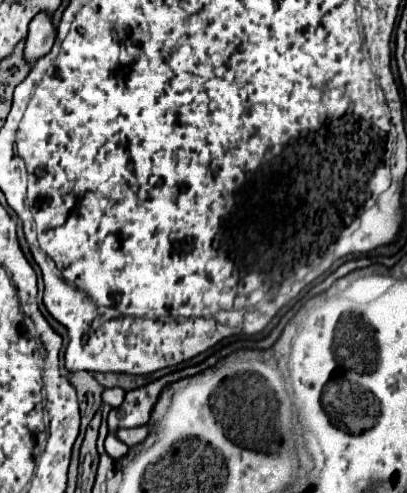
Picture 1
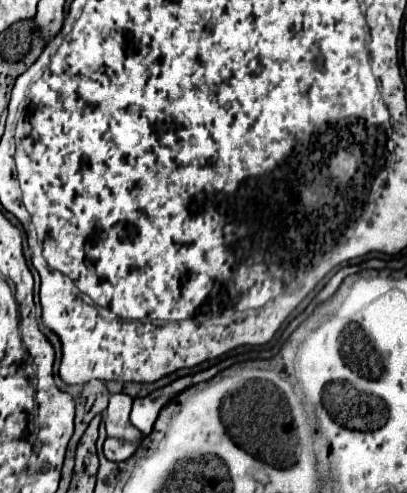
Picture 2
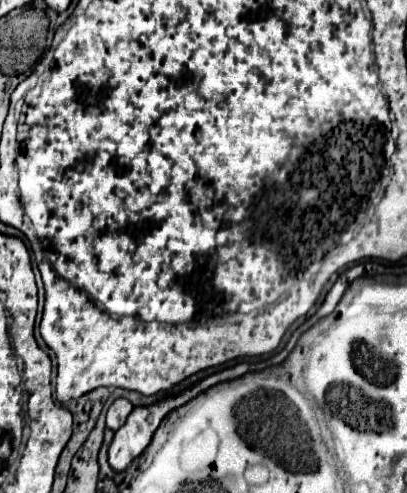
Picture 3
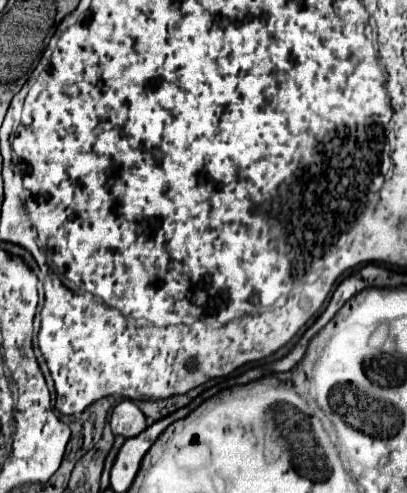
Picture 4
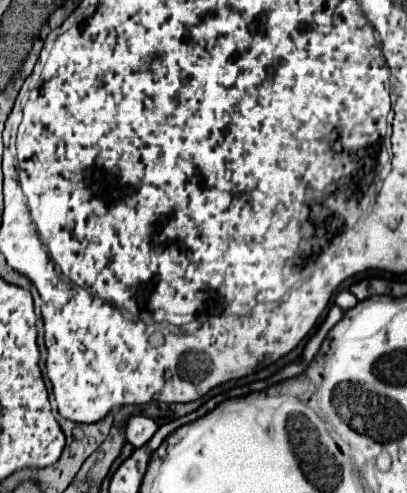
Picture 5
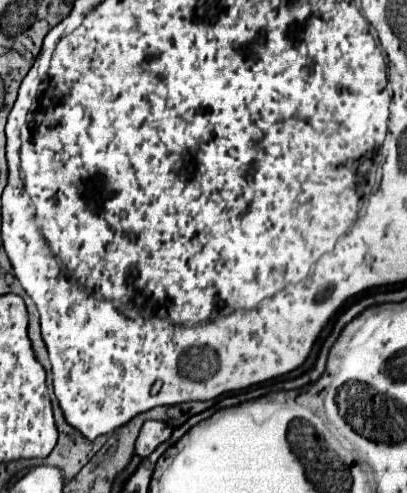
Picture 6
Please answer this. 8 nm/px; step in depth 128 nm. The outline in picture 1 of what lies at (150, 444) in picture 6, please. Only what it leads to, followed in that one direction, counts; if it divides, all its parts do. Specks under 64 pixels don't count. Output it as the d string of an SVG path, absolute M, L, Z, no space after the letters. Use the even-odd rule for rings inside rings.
M110 388L110 390L104 390L104 402L106 404L110 404L112 408L118 408L120 404L122 404L122 400L124 400L124 396L126 396L126 392L122 390L122 388ZM126 428L116 430L116 438L120 442L124 442L126 446L136 446L136 444L144 442L146 436L148 436L148 430L126 430Z

